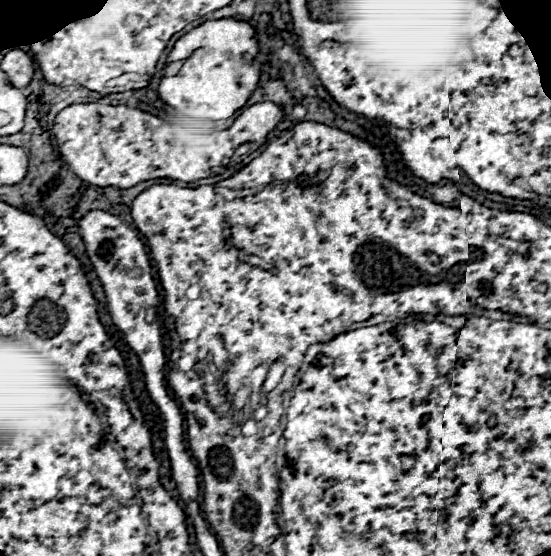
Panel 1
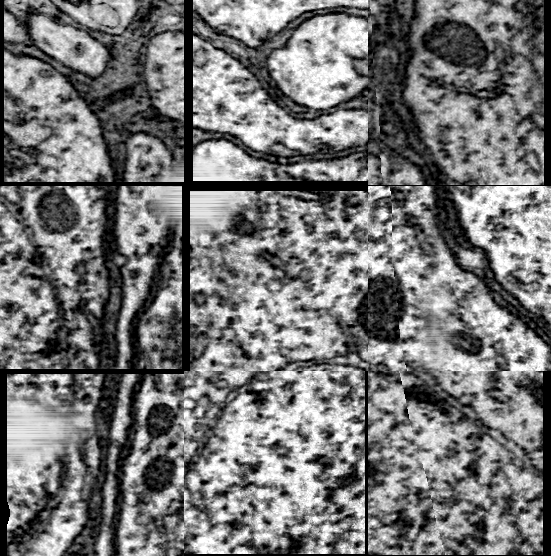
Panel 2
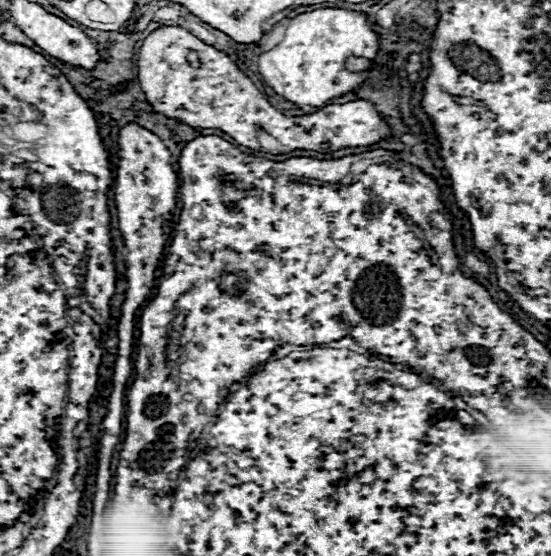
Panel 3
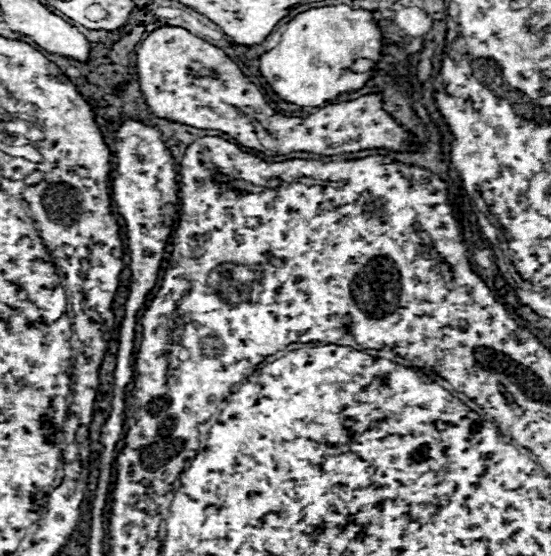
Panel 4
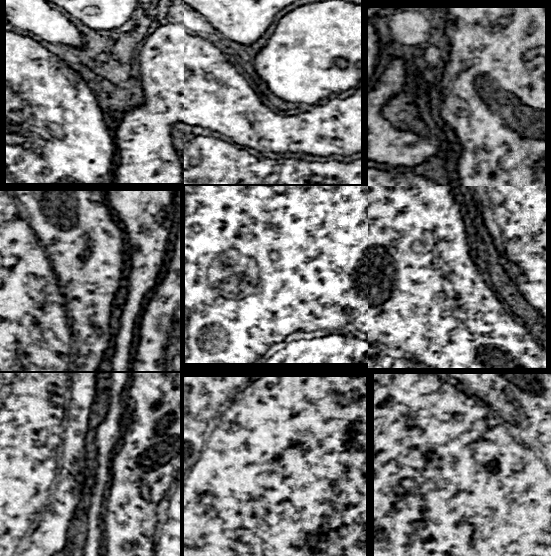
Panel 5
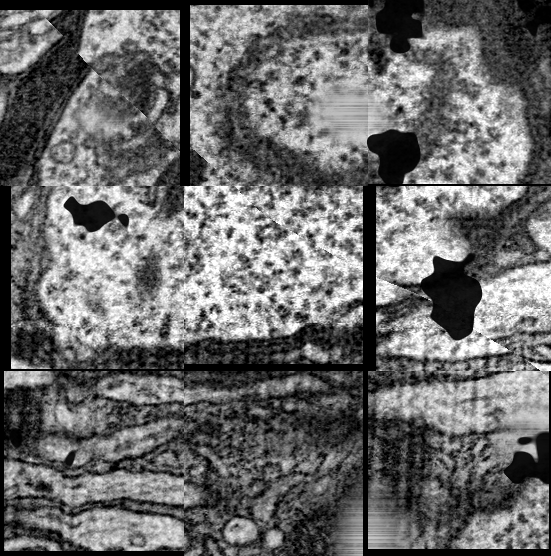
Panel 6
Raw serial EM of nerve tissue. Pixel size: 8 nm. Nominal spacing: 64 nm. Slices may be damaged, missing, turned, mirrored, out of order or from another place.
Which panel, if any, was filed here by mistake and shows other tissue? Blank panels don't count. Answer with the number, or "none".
6

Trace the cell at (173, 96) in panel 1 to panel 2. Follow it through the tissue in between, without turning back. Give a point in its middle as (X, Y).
(316, 70)

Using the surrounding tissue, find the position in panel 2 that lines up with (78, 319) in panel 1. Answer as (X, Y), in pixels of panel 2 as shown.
(83, 228)

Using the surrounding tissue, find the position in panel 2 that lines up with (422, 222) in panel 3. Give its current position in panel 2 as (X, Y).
(421, 212)

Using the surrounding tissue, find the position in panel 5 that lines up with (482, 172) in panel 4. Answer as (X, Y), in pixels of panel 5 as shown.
(475, 180)

